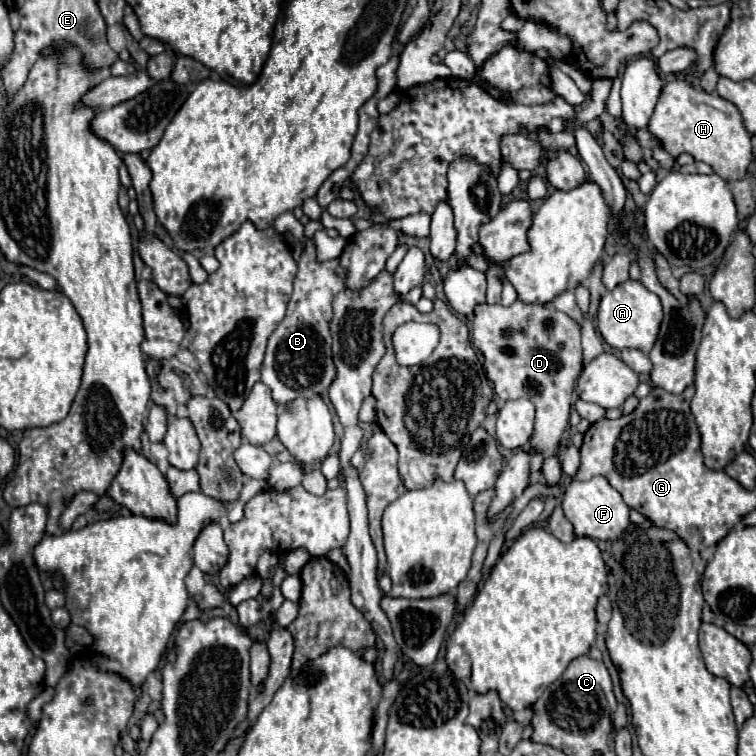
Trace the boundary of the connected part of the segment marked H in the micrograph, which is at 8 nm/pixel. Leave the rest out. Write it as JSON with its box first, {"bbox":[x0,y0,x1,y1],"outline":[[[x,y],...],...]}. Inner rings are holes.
{"bbox":[646,78,752,180],"outline":[[[676,78],[664,84],[646,130],[658,138],[662,148],[674,158],[678,158],[682,152],[692,154],[696,160],[710,164],[722,180],[740,180],[748,174],[752,144],[738,108],[718,94],[692,86],[688,80]]]}

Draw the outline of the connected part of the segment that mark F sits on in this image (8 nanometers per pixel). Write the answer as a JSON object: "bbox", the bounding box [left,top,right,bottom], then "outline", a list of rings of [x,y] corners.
{"bbox":[562,476,630,540],"outline":[[[594,476],[588,482],[570,480],[564,488],[562,508],[568,522],[574,526],[576,536],[588,536],[594,540],[616,540],[630,526],[630,508],[604,476]]]}

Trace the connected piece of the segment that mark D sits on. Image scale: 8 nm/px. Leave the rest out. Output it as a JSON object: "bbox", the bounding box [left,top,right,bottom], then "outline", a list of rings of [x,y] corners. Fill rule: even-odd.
{"bbox":[470,300,582,458],"outline":[[[520,300],[512,306],[478,304],[474,308],[470,340],[484,356],[482,366],[494,392],[502,400],[528,398],[536,406],[536,424],[530,438],[532,450],[544,458],[556,456],[568,428],[576,380],[582,372],[580,324],[554,306],[524,304]]]}

